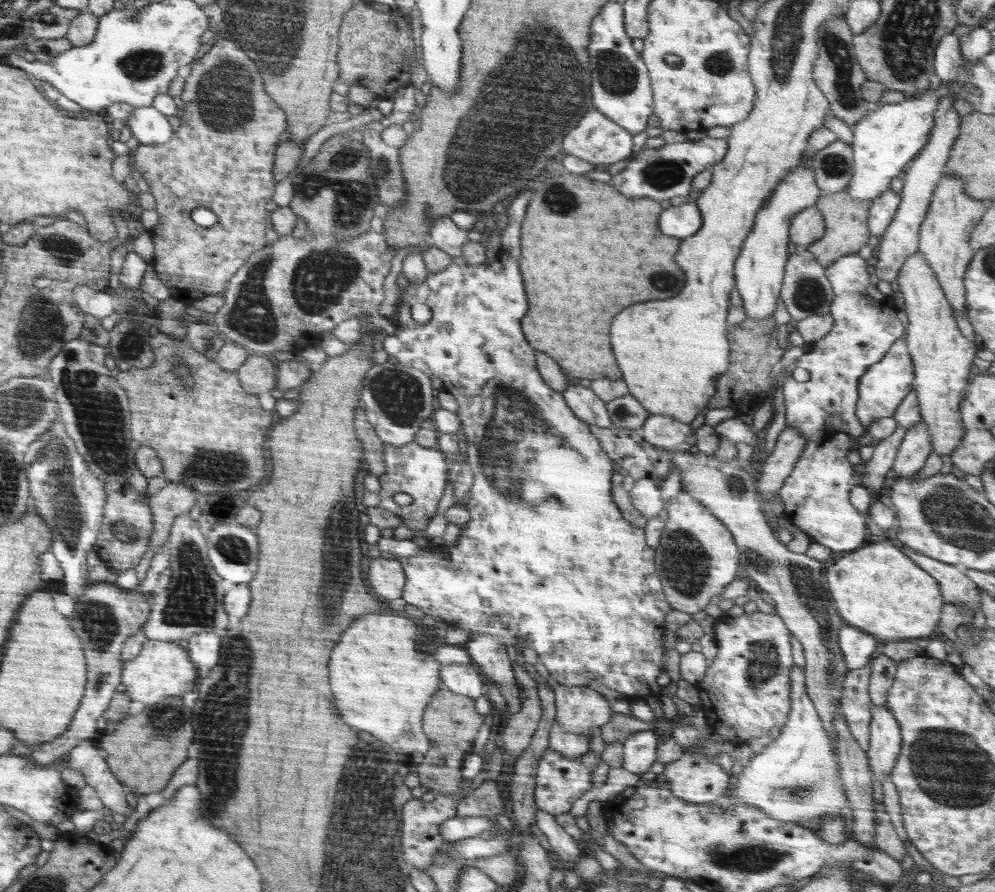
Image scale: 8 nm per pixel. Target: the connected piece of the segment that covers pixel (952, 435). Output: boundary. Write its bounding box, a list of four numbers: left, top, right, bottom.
[897,250,978,458]

